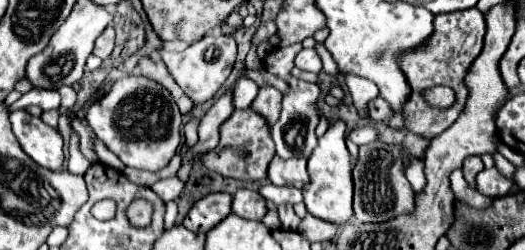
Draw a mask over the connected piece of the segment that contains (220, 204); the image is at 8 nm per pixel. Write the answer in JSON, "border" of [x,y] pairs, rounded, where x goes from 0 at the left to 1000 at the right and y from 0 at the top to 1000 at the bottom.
{"border":[[[436,772],[394,780],[394,796],[383,796],[364,828],[349,900],[368,932],[394,932],[440,852],[440,804],[444,788]]]}

